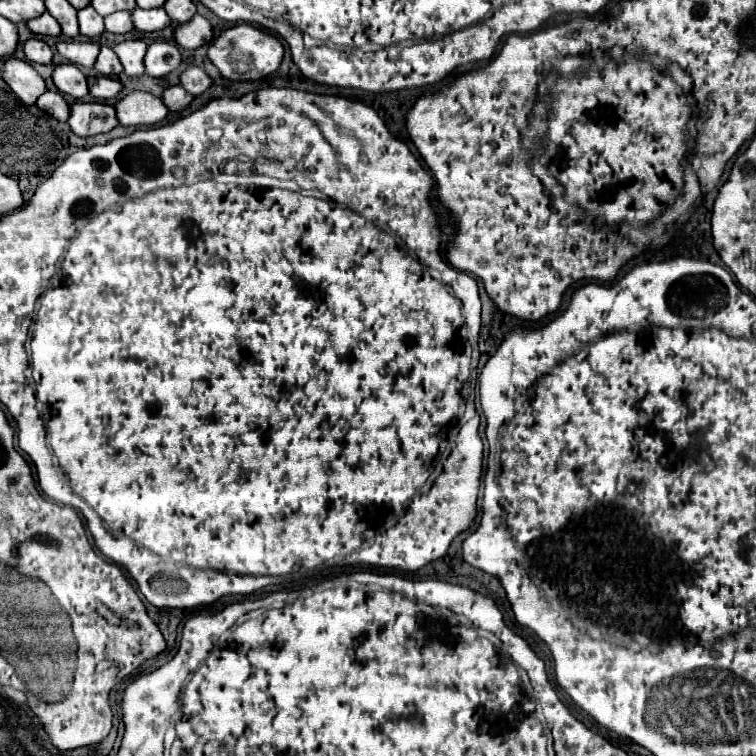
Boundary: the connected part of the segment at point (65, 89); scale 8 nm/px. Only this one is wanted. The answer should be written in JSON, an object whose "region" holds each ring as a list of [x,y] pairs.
{"region":[[[59,64],[53,68],[53,84],[61,94],[69,94],[73,98],[85,98],[89,94],[85,74],[73,64]]]}

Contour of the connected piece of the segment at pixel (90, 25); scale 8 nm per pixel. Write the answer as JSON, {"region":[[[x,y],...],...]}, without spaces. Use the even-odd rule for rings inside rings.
{"region":[[[93,6],[77,10],[77,18],[79,18],[79,28],[81,28],[83,36],[95,38],[95,36],[103,34],[103,30],[105,30],[103,28],[103,18],[97,16],[97,12],[93,12]]]}

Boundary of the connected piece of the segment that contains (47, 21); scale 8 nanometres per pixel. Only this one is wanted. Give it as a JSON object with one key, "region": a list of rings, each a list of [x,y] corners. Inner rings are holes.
{"region":[[[43,12],[41,16],[37,16],[33,20],[27,20],[27,26],[37,36],[59,36],[61,34],[61,28],[59,28],[57,20],[53,20],[53,16],[49,12]]]}

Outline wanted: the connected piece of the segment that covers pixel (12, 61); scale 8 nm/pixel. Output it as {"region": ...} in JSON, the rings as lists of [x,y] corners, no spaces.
{"region":[[[15,56],[3,58],[3,80],[25,104],[35,104],[41,92],[47,90],[43,78],[35,72],[35,68]]]}

